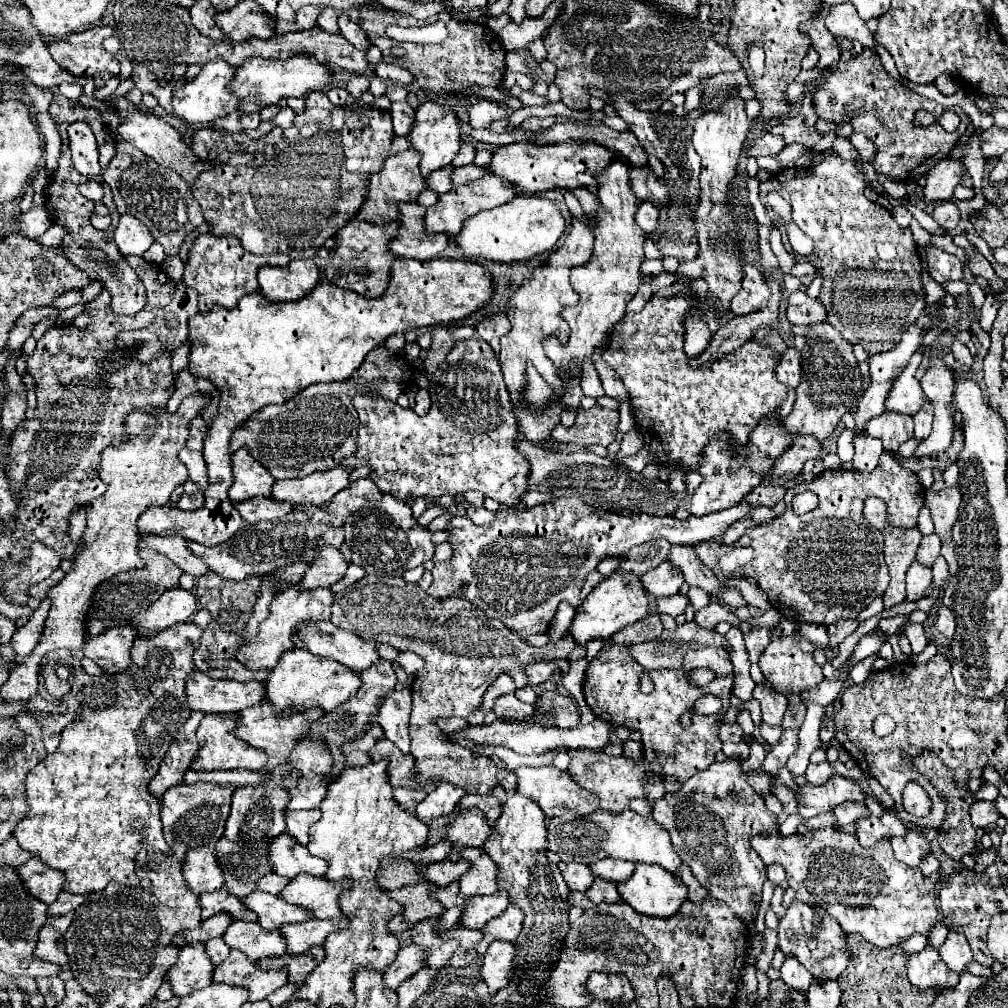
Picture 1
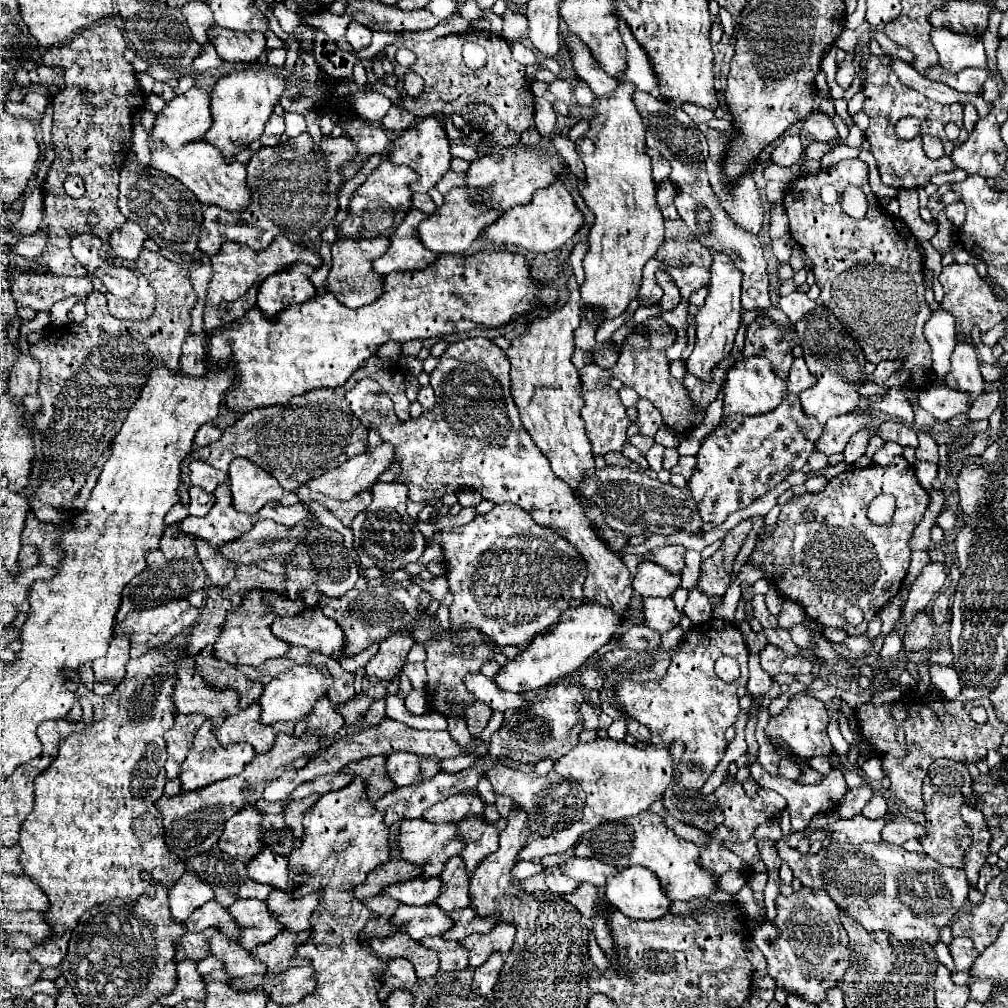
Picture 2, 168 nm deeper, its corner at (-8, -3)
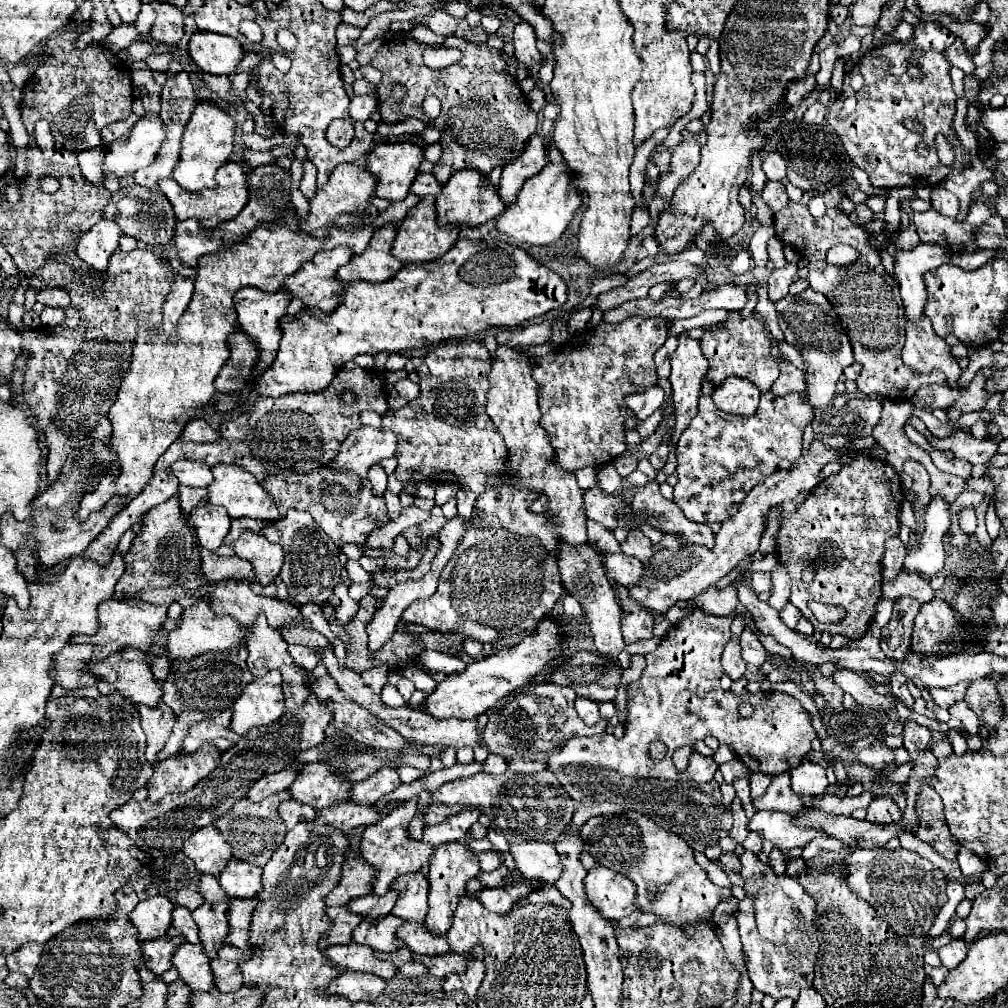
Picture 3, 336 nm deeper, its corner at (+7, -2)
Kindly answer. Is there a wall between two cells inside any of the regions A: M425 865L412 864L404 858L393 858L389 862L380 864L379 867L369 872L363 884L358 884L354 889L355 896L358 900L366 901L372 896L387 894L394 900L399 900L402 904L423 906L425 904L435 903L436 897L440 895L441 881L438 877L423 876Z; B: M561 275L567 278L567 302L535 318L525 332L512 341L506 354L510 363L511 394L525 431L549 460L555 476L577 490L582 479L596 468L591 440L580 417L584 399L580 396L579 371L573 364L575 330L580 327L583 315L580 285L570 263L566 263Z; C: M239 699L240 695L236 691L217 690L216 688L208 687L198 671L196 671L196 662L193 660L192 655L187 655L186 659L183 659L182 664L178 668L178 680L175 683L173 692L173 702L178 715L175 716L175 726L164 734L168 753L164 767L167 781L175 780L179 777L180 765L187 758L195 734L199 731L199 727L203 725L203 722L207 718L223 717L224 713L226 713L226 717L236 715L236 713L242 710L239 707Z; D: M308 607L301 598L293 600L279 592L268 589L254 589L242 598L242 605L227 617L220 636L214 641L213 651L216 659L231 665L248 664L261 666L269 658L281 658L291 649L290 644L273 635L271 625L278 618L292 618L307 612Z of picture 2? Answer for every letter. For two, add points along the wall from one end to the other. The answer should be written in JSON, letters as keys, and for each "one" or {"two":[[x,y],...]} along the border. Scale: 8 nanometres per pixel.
{"A":{"two":[[421,875],[405,879],[402,882],[391,883],[381,893]]},"B":"one","C":{"two":[[178,713],[198,713],[207,717]]},"D":"one"}

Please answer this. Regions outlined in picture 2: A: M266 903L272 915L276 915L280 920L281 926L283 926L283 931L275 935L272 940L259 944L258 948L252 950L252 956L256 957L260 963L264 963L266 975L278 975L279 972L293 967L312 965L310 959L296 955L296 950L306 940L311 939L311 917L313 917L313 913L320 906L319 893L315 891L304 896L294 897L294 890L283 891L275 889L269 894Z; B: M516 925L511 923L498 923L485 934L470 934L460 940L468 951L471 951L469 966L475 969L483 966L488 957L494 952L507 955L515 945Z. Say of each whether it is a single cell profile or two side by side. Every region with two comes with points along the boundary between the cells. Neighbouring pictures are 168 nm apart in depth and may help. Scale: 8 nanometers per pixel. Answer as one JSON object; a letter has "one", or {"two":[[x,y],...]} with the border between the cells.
{"A":{"two":[[310,928],[299,931],[283,930]]},"B":"one"}

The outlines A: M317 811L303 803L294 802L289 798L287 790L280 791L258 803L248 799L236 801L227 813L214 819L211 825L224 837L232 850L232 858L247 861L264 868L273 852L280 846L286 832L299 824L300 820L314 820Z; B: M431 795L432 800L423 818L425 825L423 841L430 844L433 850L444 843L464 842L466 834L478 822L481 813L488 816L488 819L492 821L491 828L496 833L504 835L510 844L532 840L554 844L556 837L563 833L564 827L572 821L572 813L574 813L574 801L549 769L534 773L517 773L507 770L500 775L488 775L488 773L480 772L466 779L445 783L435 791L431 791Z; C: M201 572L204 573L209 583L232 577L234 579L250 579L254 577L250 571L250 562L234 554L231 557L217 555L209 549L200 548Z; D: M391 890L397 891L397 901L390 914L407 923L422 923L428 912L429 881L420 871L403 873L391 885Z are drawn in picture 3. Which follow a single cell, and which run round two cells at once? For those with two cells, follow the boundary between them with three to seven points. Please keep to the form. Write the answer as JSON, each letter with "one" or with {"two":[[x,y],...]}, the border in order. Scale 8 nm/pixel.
{"A":{"two":[[289,798],[276,810],[280,821],[287,829]]},"B":{"two":[[481,812],[475,808],[461,810],[455,814],[448,815],[441,822],[425,826]]},"C":"one","D":"one"}

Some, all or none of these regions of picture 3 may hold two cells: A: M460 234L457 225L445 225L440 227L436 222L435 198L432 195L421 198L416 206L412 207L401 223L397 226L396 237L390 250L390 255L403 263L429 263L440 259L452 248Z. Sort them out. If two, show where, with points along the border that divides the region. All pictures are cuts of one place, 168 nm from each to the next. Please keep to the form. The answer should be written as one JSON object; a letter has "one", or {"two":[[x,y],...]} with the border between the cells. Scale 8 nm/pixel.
{"A":"one"}

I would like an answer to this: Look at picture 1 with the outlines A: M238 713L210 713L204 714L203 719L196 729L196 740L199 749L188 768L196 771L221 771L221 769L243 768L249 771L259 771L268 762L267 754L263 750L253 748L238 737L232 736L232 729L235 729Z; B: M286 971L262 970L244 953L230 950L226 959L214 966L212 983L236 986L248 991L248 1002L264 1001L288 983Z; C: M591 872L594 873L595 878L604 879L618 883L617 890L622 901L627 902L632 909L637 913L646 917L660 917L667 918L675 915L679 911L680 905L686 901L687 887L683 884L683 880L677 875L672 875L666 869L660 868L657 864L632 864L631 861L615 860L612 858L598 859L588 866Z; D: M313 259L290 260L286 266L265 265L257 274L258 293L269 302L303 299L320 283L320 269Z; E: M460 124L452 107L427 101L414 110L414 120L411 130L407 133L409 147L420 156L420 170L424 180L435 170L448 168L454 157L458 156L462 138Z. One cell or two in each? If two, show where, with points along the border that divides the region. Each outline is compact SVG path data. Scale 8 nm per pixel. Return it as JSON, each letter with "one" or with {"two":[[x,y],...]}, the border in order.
{"A":"one","B":"one","C":{"two":[[635,864],[629,876],[618,884]]},"D":"one","E":"one"}

